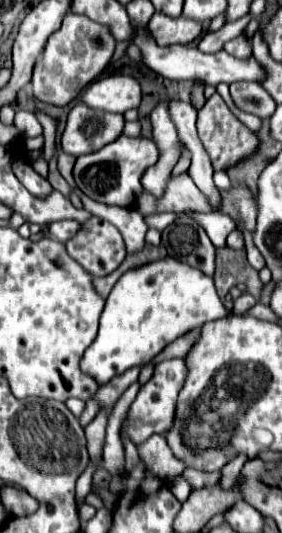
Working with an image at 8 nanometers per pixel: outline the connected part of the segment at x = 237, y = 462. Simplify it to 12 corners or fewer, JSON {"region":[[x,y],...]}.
{"region":[[238,453],[222,467],[222,485],[232,489],[234,477],[242,471],[246,453]]}

